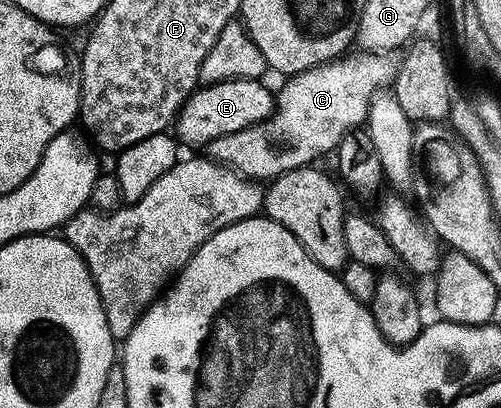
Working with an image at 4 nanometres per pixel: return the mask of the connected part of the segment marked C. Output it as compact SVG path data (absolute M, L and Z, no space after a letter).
M351 52L336 58L334 62L322 62L305 72L290 75L284 81L287 83L275 94L275 108L271 117L255 126L241 128L241 132L226 134L207 143L206 153L214 161L222 162L252 180L274 180L291 170L312 165L318 154L330 155L339 147L345 135L366 123L371 99L380 93L381 88L390 87L394 83L397 62L391 58L392 55L387 52Z

